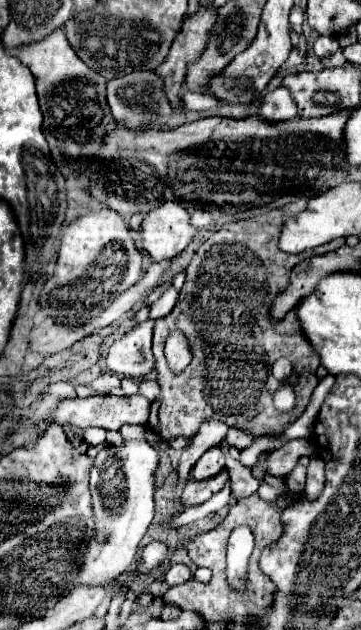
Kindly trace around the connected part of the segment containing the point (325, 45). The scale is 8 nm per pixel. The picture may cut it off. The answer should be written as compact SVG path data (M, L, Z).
M320 35L316 41L314 41L314 53L318 55L318 57L328 57L328 55L332 55L332 53L336 53L338 51L338 39L336 37L324 37L324 35Z

